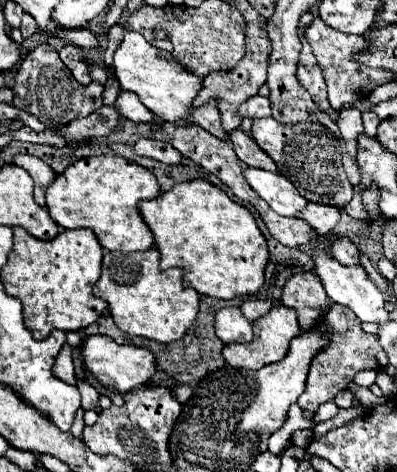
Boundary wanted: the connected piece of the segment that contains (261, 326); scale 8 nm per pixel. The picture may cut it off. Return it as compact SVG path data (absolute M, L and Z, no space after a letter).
M274 306L268 314L260 316L260 320L254 322L254 340L252 342L248 342L248 344L226 344L224 350L222 350L222 356L230 366L248 368L248 370L260 370L266 364L280 362L288 352L290 340L296 338L298 334L300 334L300 326L298 326L294 308Z

